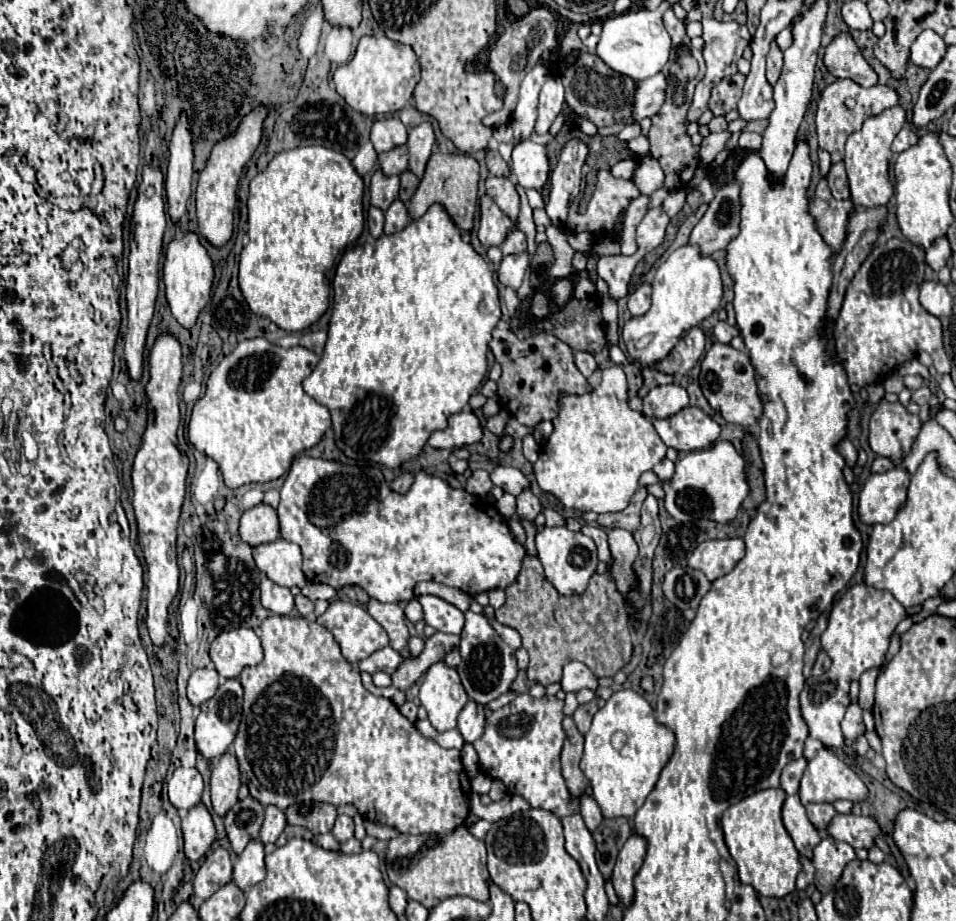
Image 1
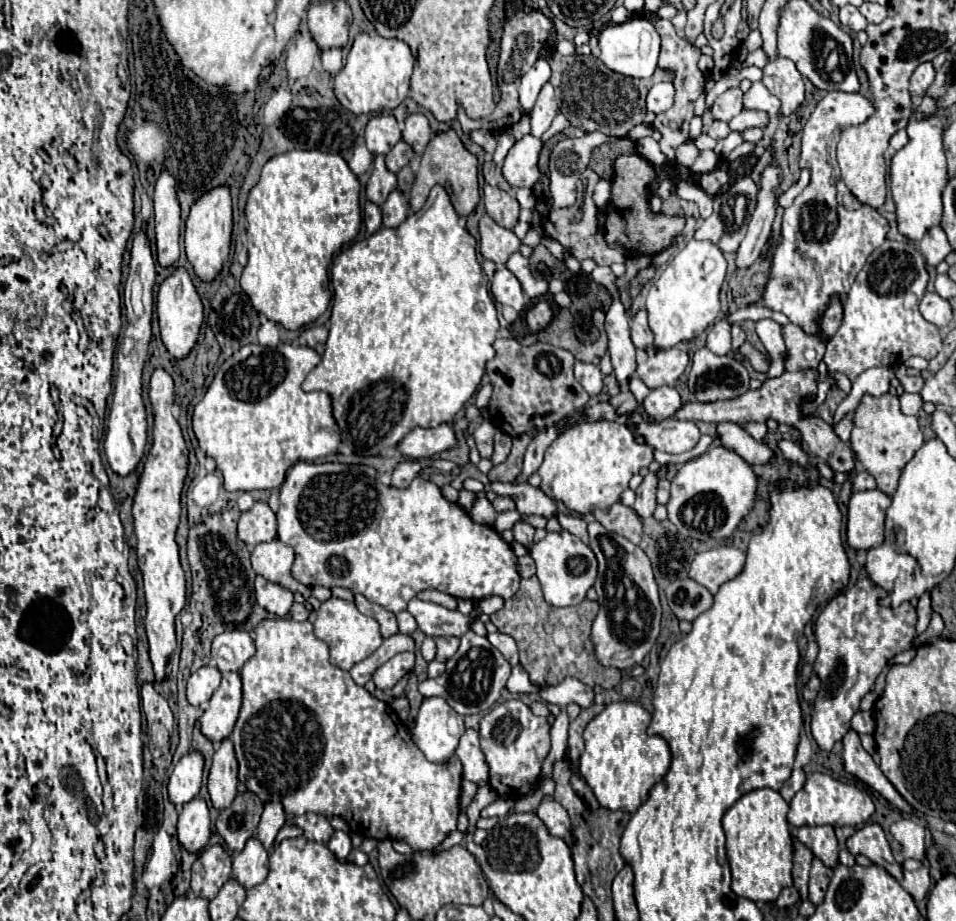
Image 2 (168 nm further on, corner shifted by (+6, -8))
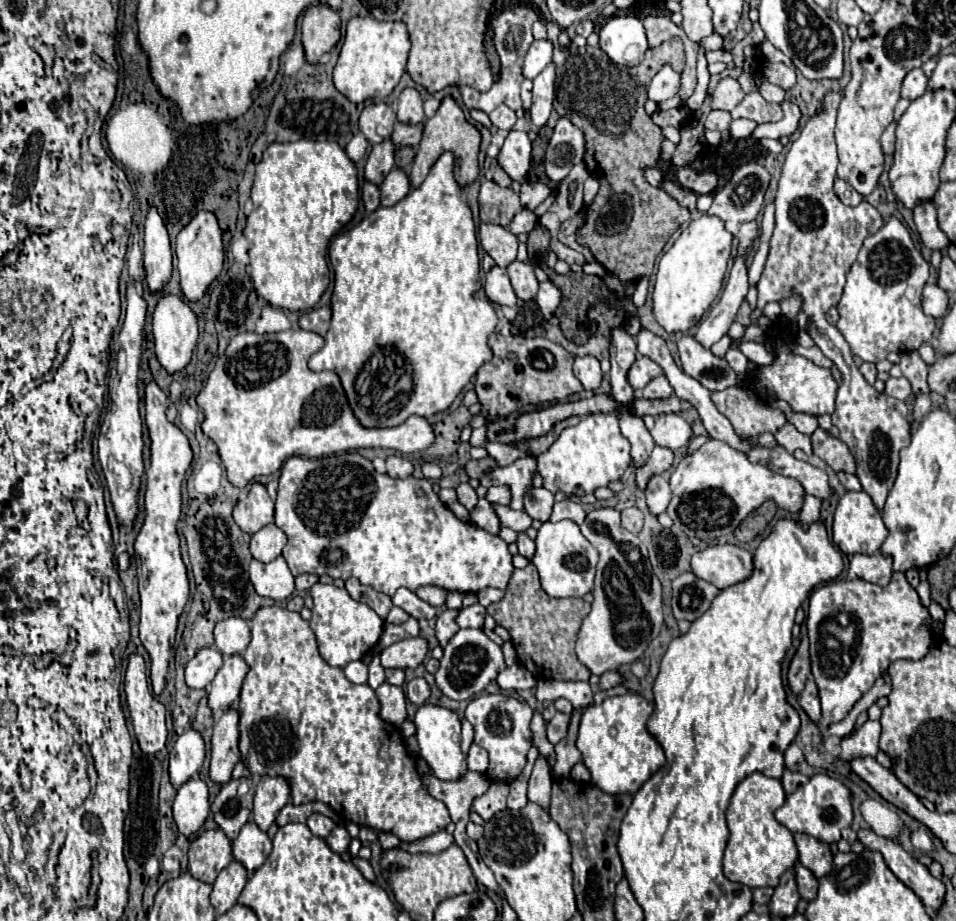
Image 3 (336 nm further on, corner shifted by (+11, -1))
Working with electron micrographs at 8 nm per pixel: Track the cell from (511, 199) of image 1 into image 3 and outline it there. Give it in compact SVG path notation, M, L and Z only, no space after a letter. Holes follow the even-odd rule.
M482 182L480 188L480 220L490 224L508 226L516 212L520 212L520 198L512 192L512 188L502 188L496 182Z

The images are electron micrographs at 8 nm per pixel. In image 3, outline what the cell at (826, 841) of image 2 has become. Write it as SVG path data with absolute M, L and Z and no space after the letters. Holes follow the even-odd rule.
M796 832L794 840L796 840L796 846L798 846L798 854L800 854L798 860L806 868L810 868L816 878L822 878L824 874L830 872L830 866L832 866L830 844L820 842L814 836L804 834L804 832Z

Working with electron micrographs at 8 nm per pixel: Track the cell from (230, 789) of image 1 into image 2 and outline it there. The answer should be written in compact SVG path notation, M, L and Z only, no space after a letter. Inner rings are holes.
M223 739L213 755L213 765L209 771L209 795L217 809L225 809L237 795L237 759L231 739Z

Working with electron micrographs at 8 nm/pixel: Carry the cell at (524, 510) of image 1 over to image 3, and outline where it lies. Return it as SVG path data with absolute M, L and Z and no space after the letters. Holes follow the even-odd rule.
M518 532L518 540L516 540L516 544L518 544L518 552L520 552L522 556L532 558L536 546L534 546L534 540L530 540L526 532Z

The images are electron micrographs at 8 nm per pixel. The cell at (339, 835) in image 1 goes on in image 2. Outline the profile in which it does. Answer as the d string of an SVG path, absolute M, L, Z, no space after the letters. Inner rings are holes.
M335 831L333 837L331 837L331 841L329 841L327 845L329 845L329 849L331 849L339 859L345 859L345 857L351 853L351 849L353 849L349 835L343 833L343 831Z

